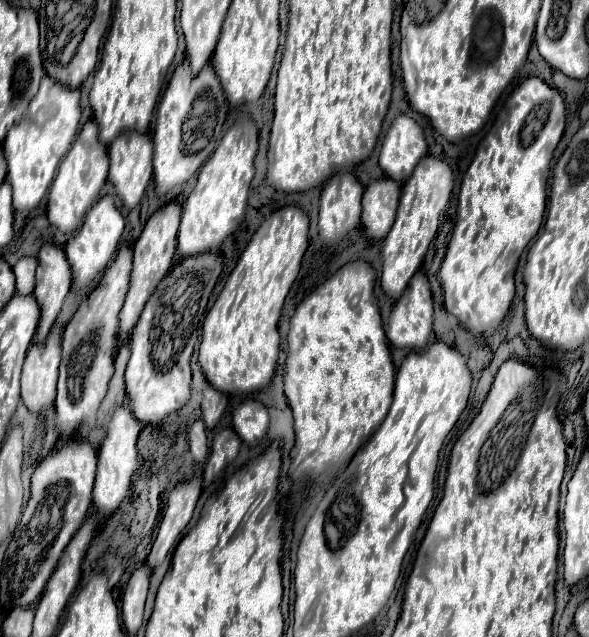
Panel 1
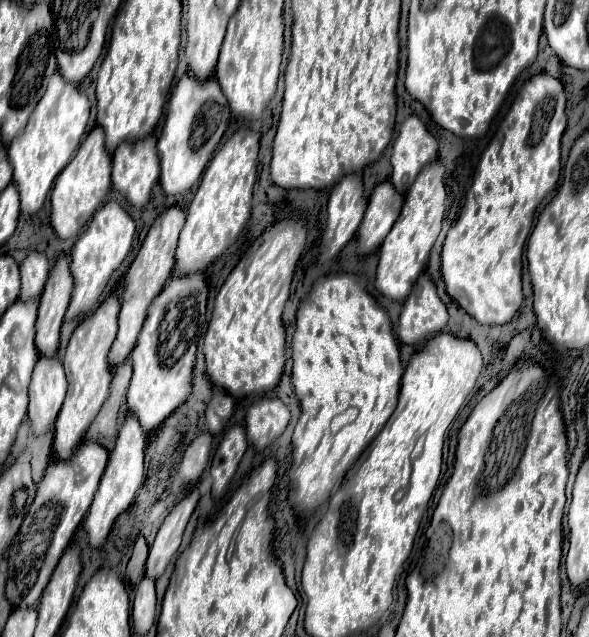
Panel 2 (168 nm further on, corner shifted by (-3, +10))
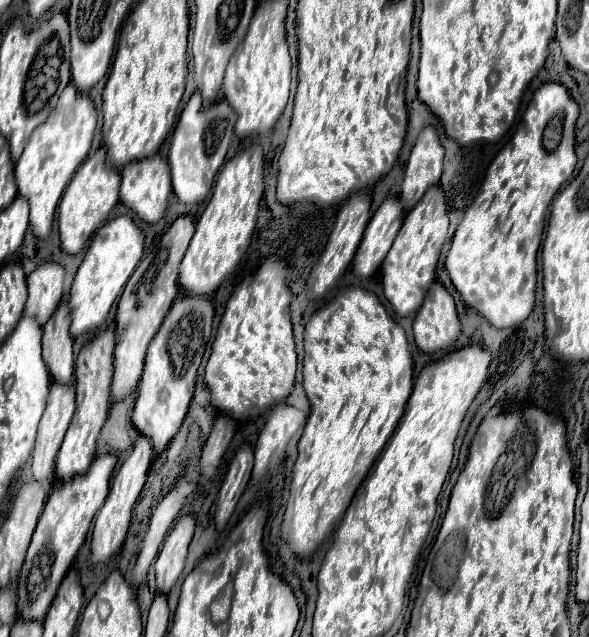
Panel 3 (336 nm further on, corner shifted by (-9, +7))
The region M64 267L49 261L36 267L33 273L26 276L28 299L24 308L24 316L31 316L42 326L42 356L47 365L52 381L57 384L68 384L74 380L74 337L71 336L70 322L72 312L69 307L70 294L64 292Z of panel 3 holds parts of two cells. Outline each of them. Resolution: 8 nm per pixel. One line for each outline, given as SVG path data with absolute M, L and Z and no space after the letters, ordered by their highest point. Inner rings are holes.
M53 261L44 262L26 276L28 299L24 316L31 316L37 320L39 326L45 326L64 297L65 276L64 267Z
M64 294L52 317L42 326L42 356L52 381L68 384L74 380L74 337L71 336L70 294Z

